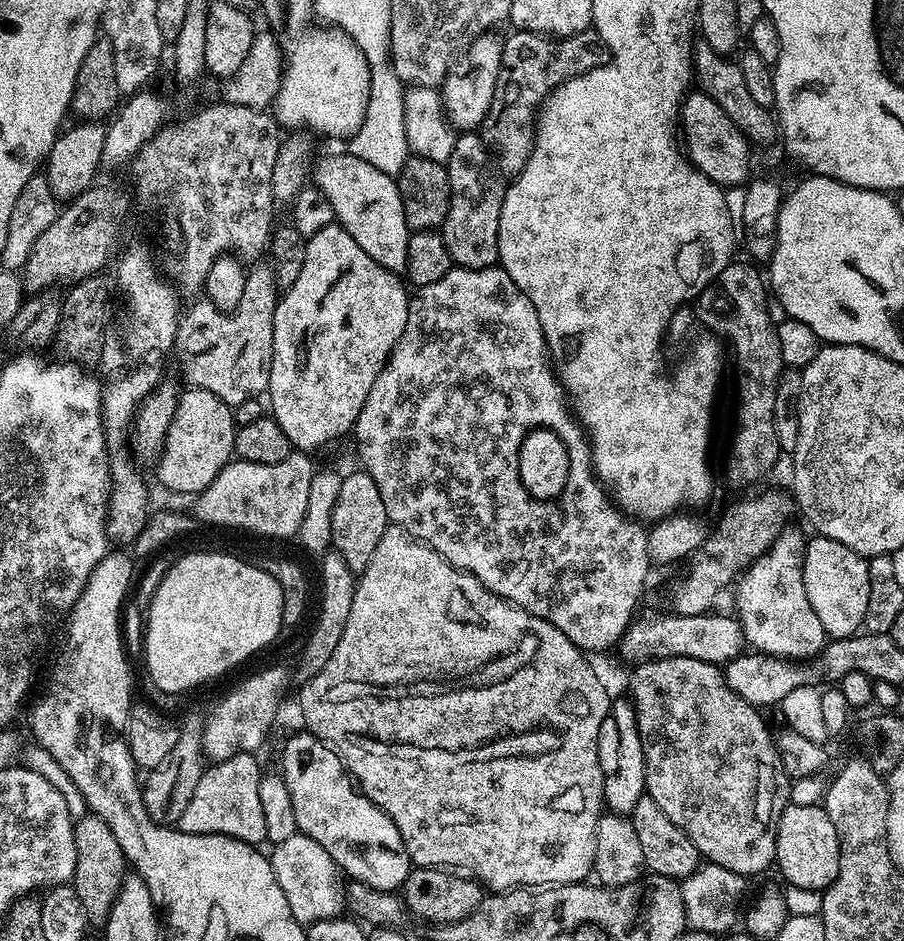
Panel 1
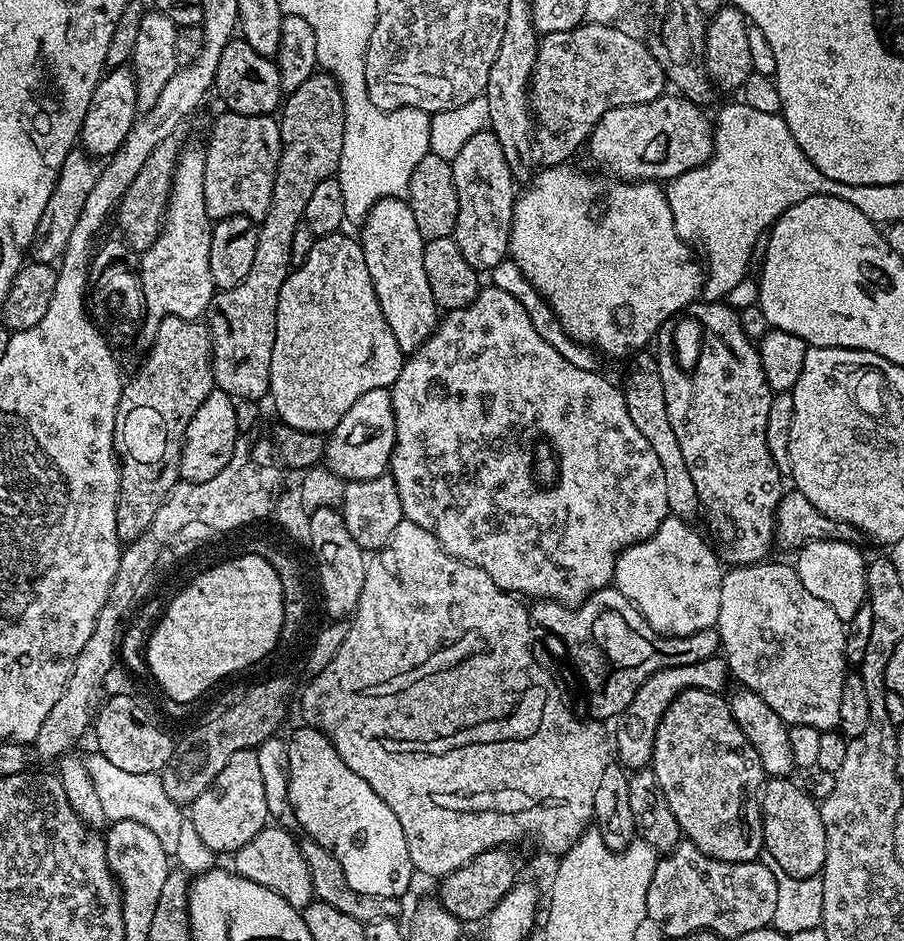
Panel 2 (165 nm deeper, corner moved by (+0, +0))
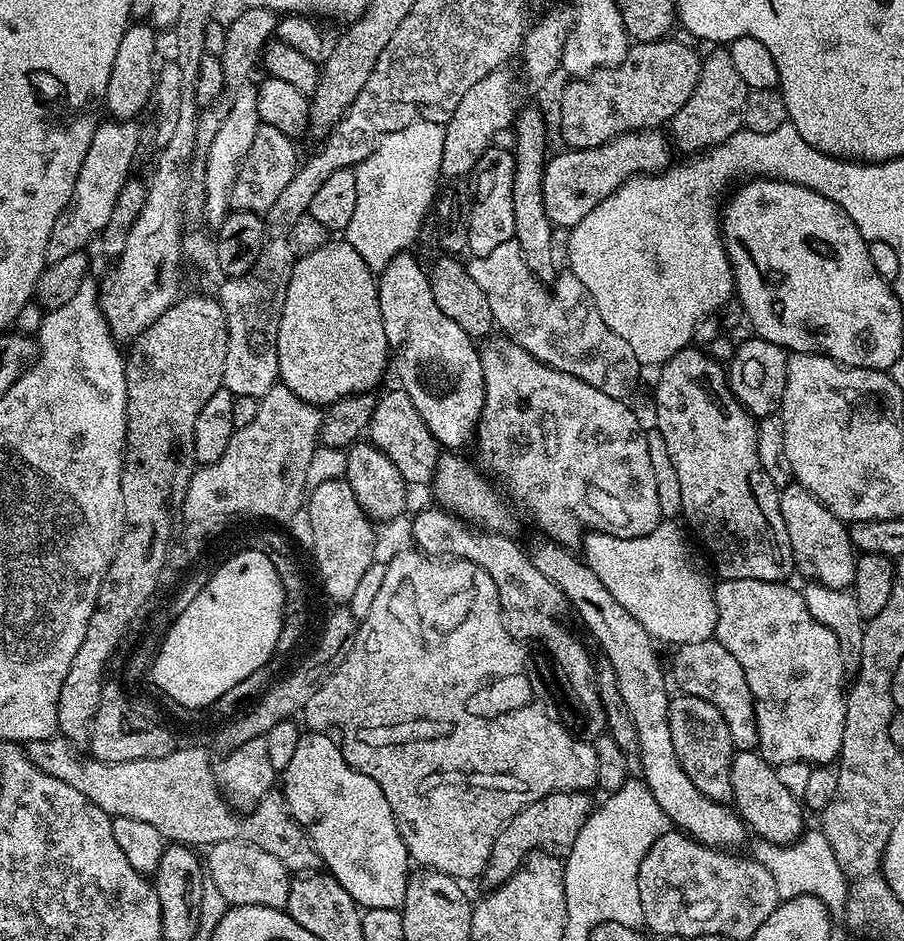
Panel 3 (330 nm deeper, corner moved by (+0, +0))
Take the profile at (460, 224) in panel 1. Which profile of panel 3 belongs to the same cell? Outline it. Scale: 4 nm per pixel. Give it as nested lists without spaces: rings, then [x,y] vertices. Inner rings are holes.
[[[490,147],[478,158],[478,162],[470,173],[470,214],[468,215],[468,247],[467,251],[472,256],[490,254],[502,242],[510,242],[516,235],[514,230],[514,166],[515,155],[509,149]]]

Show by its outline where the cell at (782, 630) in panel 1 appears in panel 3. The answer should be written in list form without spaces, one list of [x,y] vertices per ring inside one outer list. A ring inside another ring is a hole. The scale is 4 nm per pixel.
[[[720,580],[715,585],[715,599],[717,604],[717,626],[715,639],[719,640],[734,658],[738,658],[738,666],[746,674],[746,686],[750,686],[750,694],[756,699],[756,721],[758,722],[758,738],[760,739],[758,751],[760,757],[773,766],[786,762],[806,762],[813,766],[831,764],[837,759],[842,750],[842,730],[846,718],[846,675],[839,658],[838,639],[826,626],[813,617],[807,610],[806,602],[800,590],[791,588],[791,583],[758,582],[757,580]]]

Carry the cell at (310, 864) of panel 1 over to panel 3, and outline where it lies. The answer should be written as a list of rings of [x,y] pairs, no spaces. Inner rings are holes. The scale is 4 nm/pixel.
[[[245,840],[218,842],[211,845],[207,852],[207,879],[214,891],[222,894],[222,898],[226,898],[229,906],[266,906],[287,909],[290,873],[282,866],[282,862],[278,862],[278,858],[274,858],[274,854],[266,854],[266,850],[258,850],[258,846],[248,844]]]

